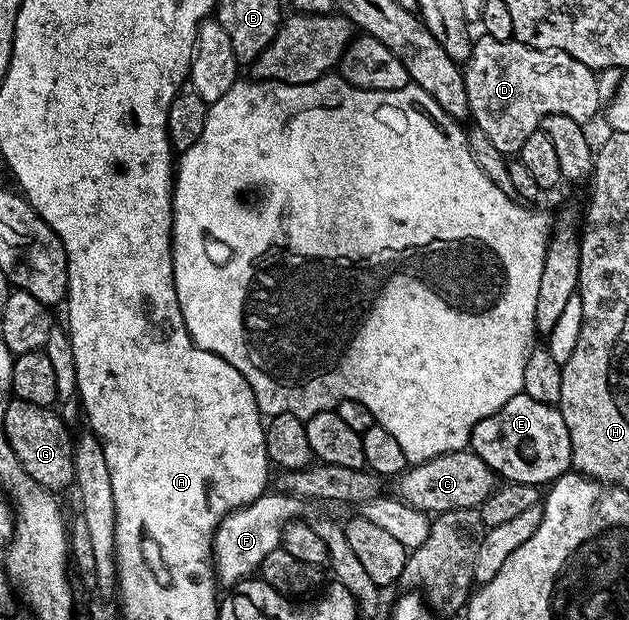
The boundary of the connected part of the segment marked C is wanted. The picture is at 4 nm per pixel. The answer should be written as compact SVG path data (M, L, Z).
M465 449L409 466L407 471L399 475L395 483L395 494L406 505L419 511L439 513L463 507L479 508L480 503L486 501L486 497L490 497L490 493L496 490L498 477L490 469L490 465L482 461L482 457L478 457L470 449Z

